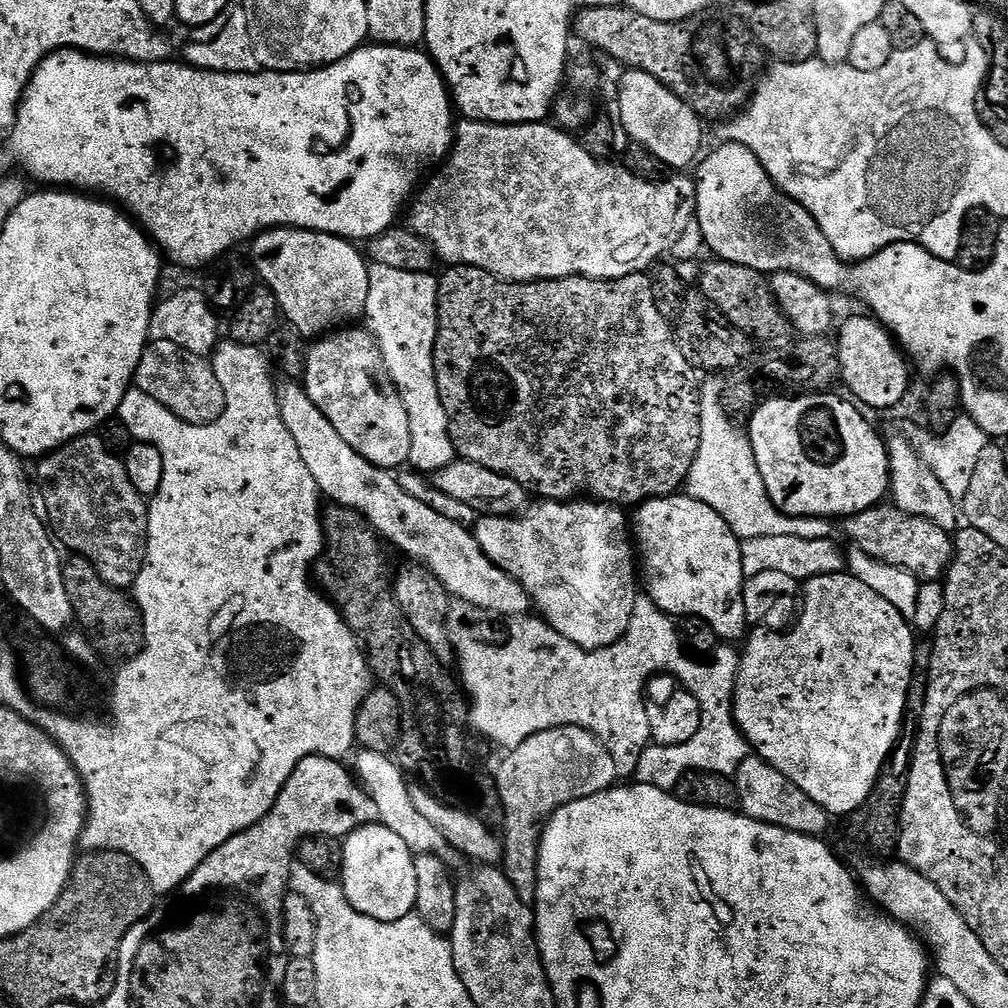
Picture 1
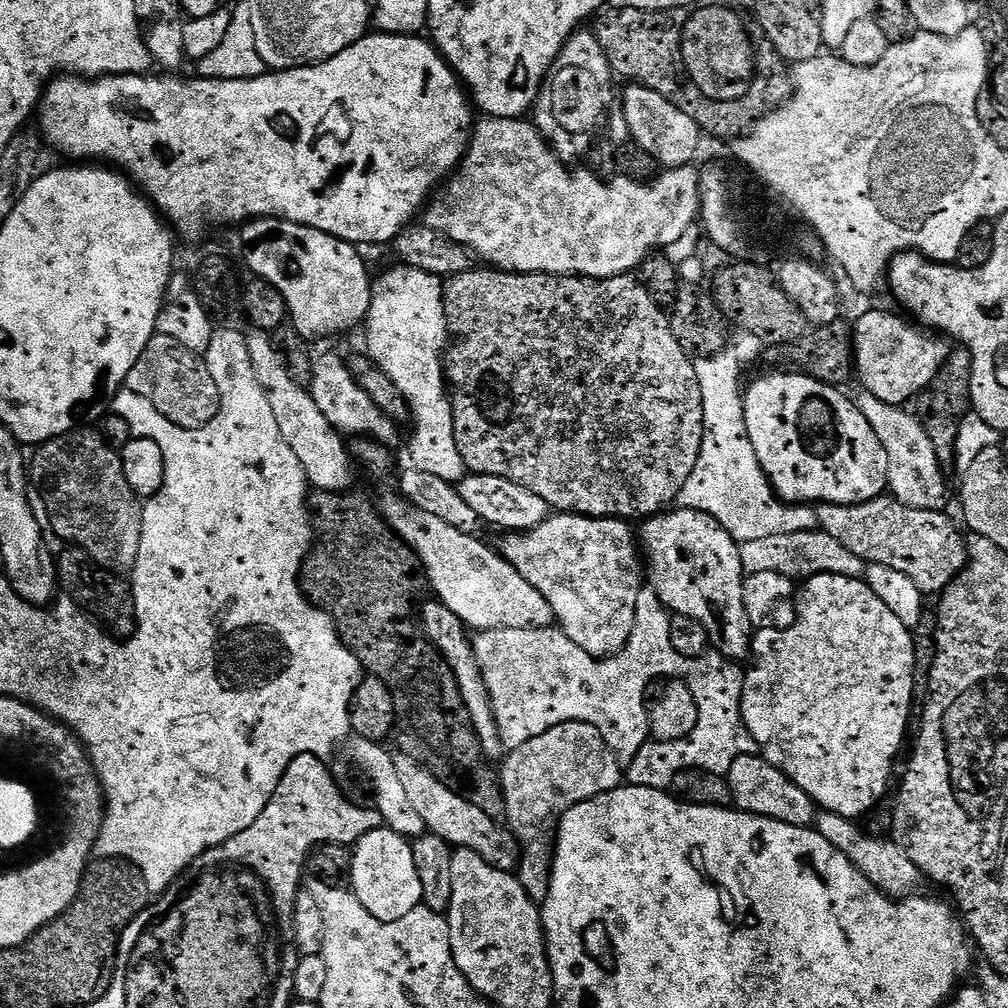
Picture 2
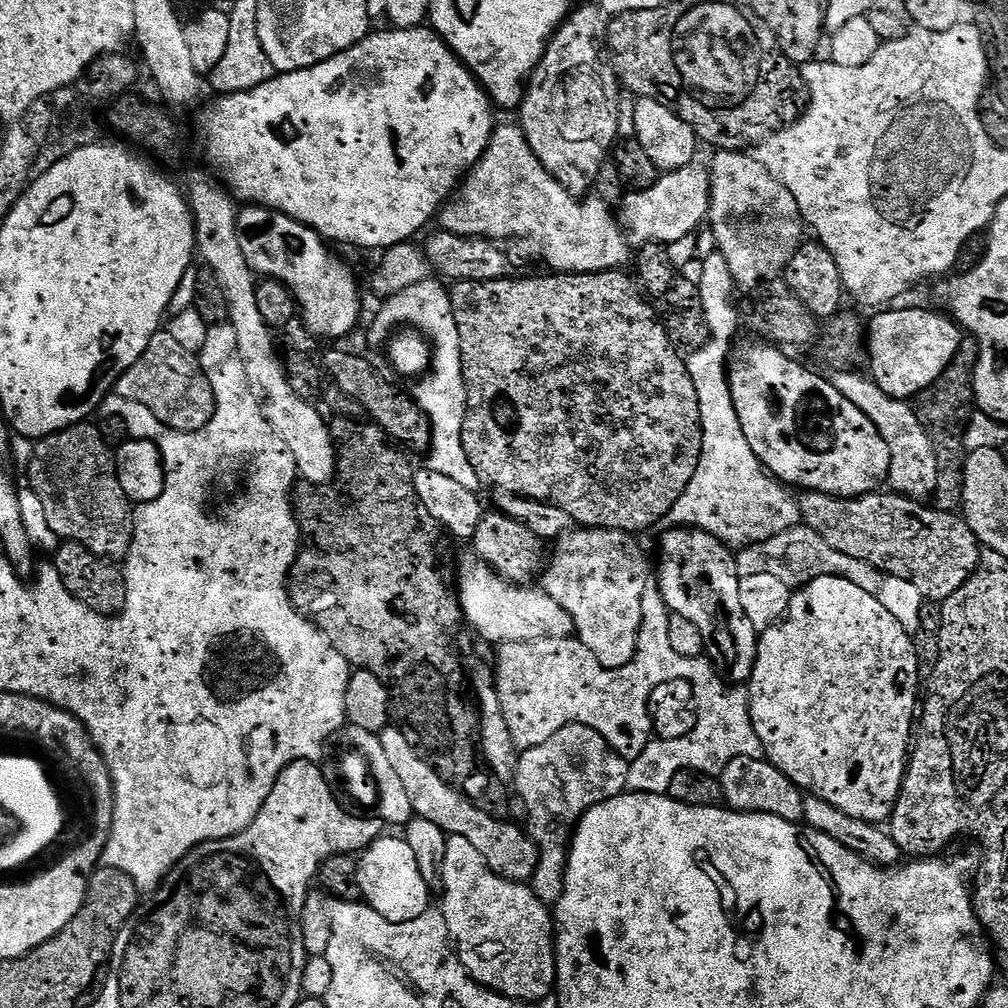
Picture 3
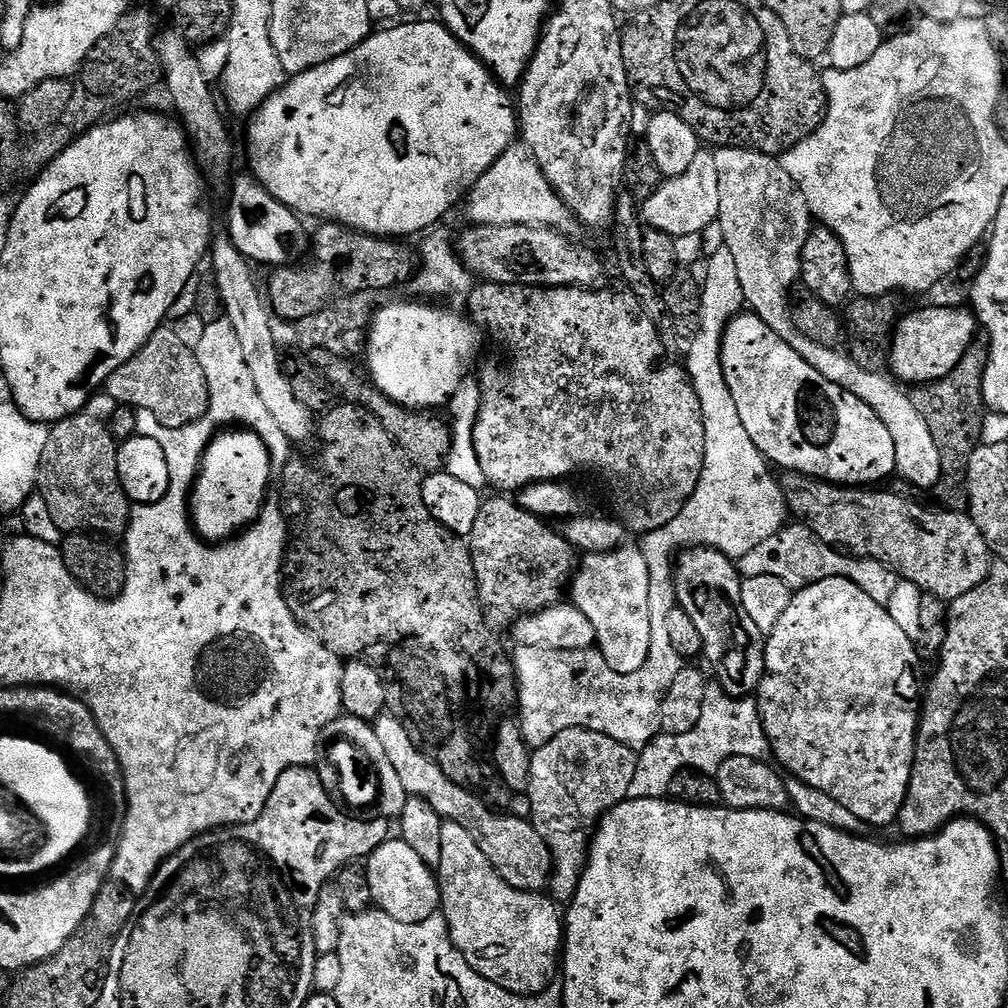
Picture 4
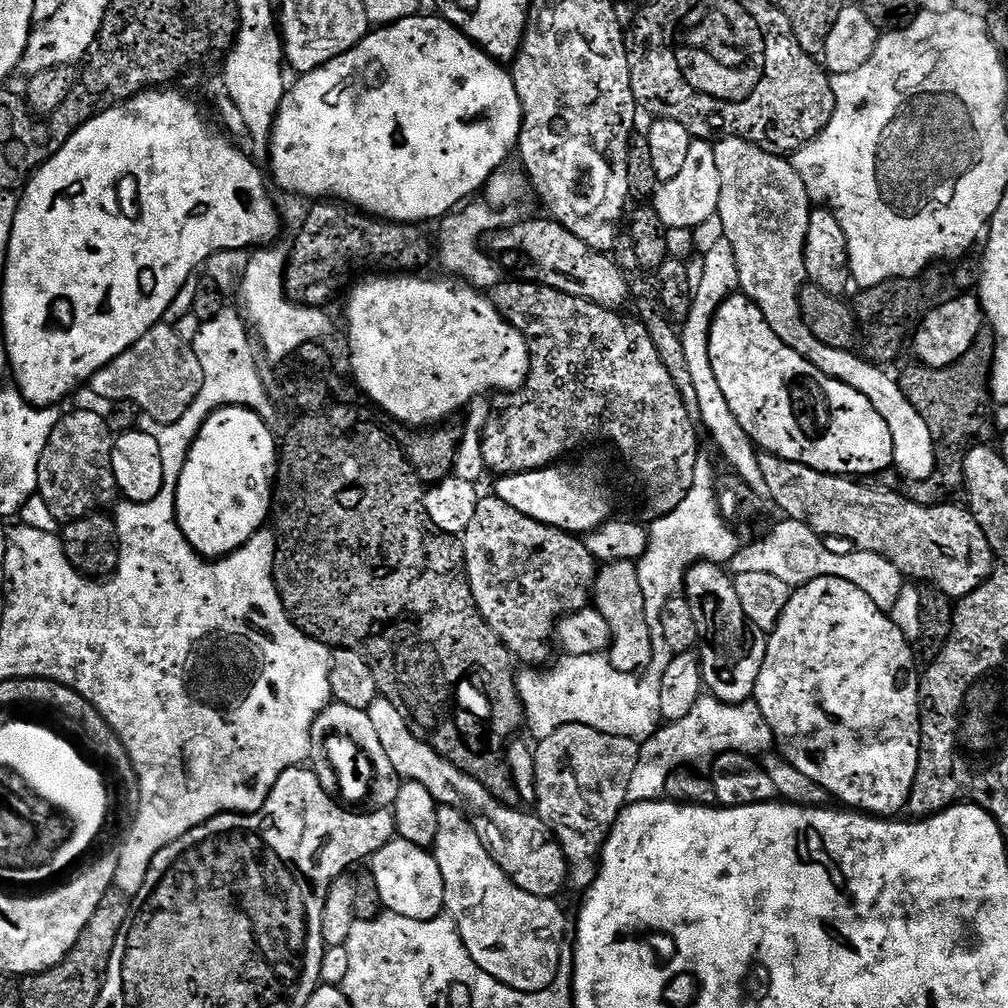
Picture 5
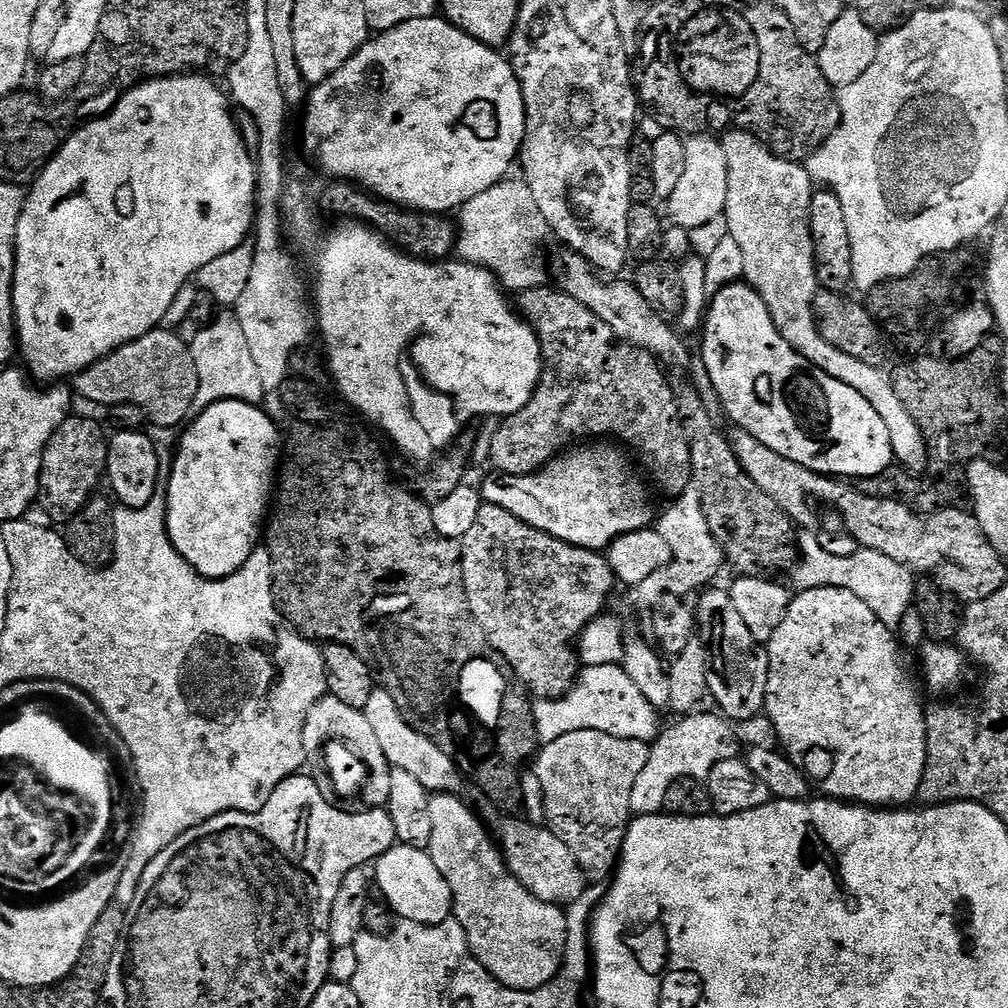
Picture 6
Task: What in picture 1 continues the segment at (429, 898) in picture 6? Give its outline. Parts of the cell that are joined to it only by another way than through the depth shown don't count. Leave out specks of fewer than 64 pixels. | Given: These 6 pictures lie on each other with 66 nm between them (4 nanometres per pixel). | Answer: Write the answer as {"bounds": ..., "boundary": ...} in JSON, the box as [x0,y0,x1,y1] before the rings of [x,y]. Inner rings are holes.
{"bounds":[342,823,418,922],"boundary":[[[382,823],[367,824],[351,832],[343,846],[342,887],[354,910],[382,922],[394,922],[415,913],[418,874],[414,874],[414,853],[402,838],[398,838],[398,834],[394,834],[394,830]]]}

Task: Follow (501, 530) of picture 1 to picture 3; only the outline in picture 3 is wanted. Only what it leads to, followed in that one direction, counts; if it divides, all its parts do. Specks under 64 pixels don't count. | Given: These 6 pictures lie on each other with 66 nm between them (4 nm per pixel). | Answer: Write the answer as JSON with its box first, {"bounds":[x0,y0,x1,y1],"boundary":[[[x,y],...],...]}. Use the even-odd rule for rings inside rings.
{"bounds":[542,527,650,668],"boundary":[[[577,527],[575,530],[569,530],[563,533],[563,535],[555,541],[555,544],[557,543],[556,549],[554,549],[553,552],[551,549],[550,559],[547,561],[546,567],[542,572],[542,580],[544,576],[542,591],[550,598],[554,598],[554,602],[558,602],[558,606],[562,606],[562,610],[566,610],[570,614],[575,635],[596,655],[598,662],[603,668],[625,668],[625,666],[631,664],[632,659],[636,657],[639,628],[642,626],[642,596],[646,594],[646,590],[650,586],[650,580],[648,580],[648,560],[644,557],[644,552],[640,549],[640,544],[636,540],[639,539],[637,539],[635,535],[627,532],[615,532],[609,528]]]}

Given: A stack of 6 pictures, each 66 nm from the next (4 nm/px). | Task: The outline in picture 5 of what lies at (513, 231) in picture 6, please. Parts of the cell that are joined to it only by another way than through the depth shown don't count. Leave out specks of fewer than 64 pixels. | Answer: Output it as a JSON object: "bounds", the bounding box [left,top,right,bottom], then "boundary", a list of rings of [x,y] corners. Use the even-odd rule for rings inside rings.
{"bounds":[436,201,520,290],"boundary":[[[478,201],[467,203],[455,212],[441,217],[438,224],[440,228],[436,233],[436,262],[445,271],[445,275],[466,281],[478,289],[489,290],[488,288],[499,284],[501,278],[504,278],[504,272],[482,247],[482,241],[503,227],[511,227],[519,221],[520,216],[516,214],[515,207],[498,209],[485,201]]]}

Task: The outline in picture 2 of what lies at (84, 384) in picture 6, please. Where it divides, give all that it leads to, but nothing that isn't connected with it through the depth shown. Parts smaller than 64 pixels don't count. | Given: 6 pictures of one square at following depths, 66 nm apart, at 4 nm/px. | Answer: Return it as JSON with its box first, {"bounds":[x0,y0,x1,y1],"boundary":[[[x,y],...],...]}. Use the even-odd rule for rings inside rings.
{"bounds":[124,336,220,428],"boundary":[[[169,336],[152,337],[146,350],[142,350],[142,358],[134,362],[124,388],[138,394],[151,411],[162,414],[162,418],[179,428],[201,428],[220,412],[220,385],[210,378],[207,363]]]}

